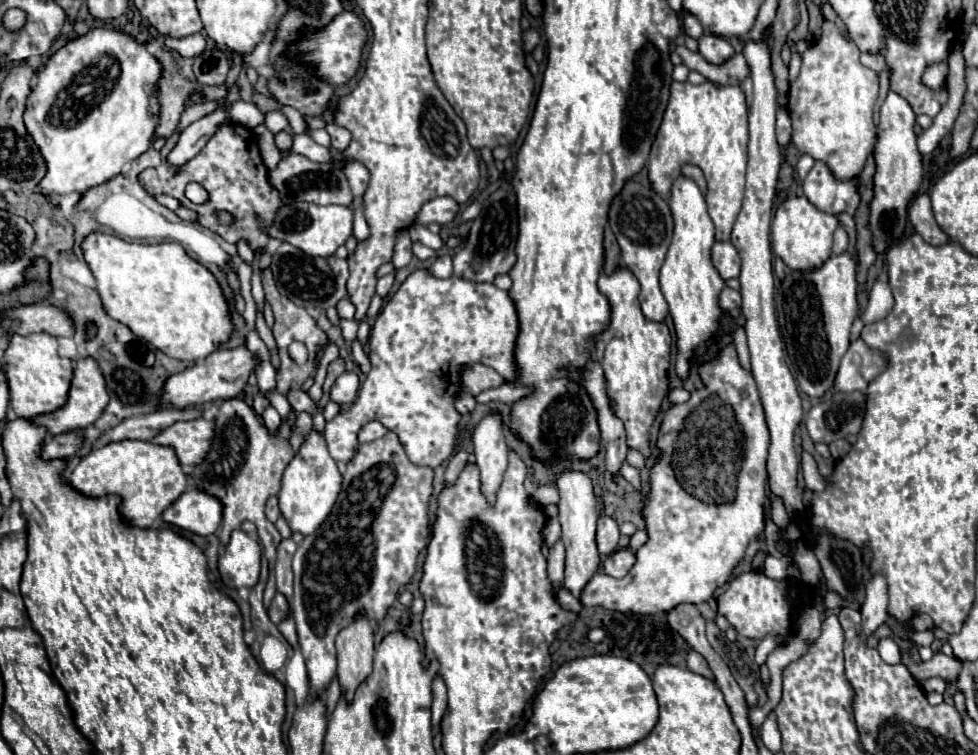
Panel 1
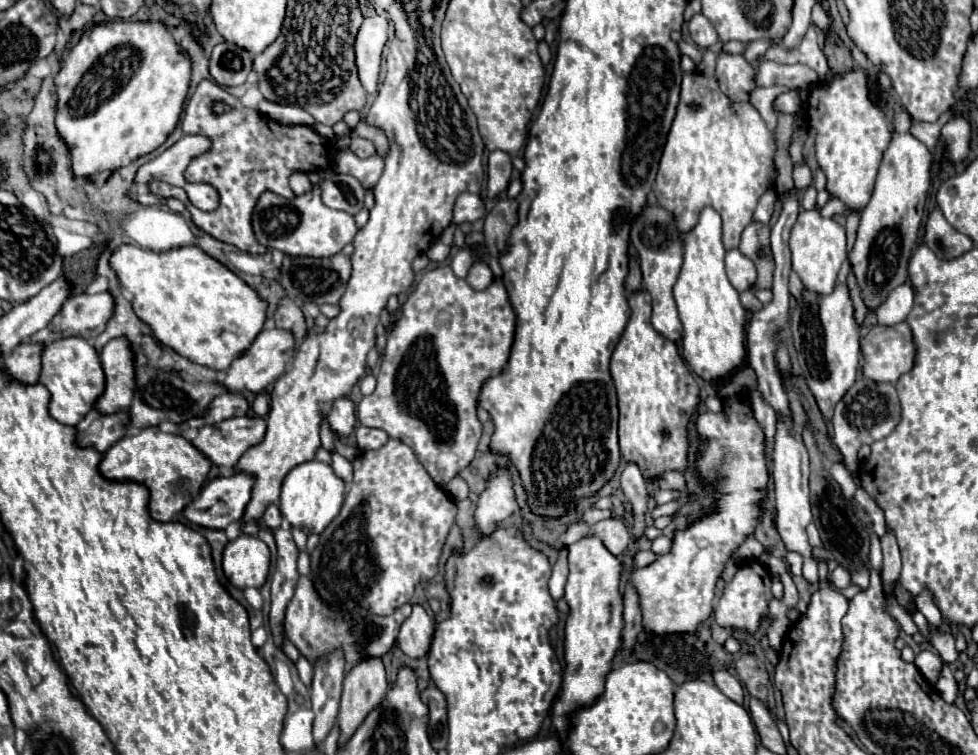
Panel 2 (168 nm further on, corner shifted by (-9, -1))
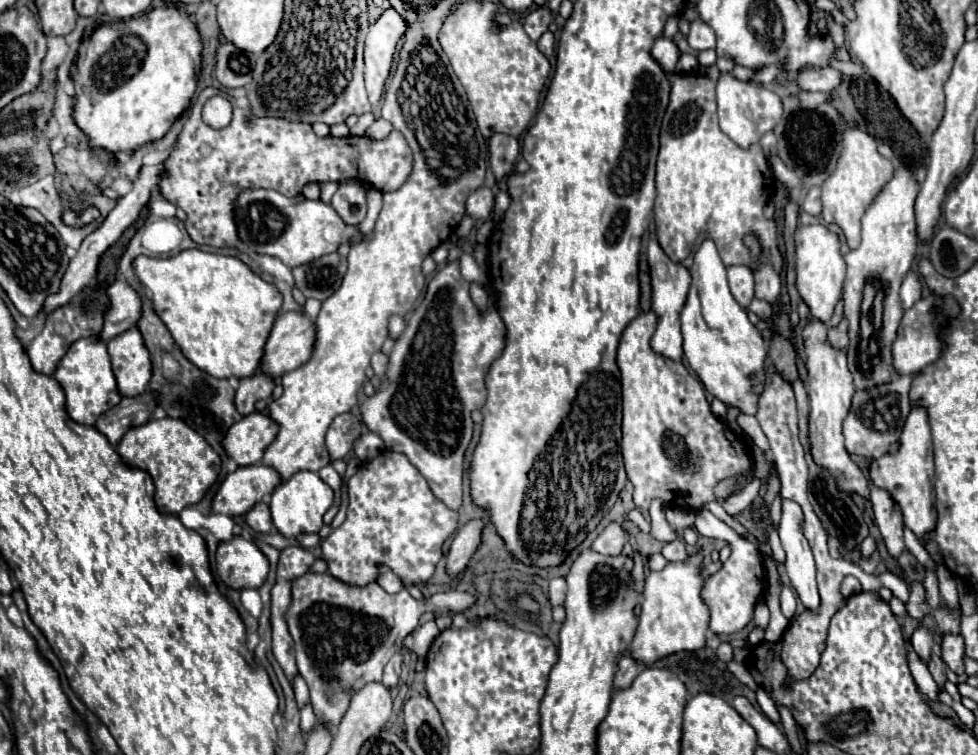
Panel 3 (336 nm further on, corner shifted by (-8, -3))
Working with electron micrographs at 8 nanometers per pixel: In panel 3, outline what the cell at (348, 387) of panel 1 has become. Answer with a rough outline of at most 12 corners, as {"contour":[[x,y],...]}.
{"contour":[[352,413],[338,415],[328,433],[330,459],[350,453],[362,423]]}

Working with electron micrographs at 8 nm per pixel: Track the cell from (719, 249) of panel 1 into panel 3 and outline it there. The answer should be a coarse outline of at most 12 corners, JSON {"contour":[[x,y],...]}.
{"contour":[[748,265],[728,267],[728,283],[740,307],[754,297],[754,275]]}

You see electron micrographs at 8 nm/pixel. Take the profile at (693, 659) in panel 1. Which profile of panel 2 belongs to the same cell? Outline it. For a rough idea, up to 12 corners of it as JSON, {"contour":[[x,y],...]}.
{"contour":[[729,671],[713,681],[731,701],[743,705],[743,687]]}

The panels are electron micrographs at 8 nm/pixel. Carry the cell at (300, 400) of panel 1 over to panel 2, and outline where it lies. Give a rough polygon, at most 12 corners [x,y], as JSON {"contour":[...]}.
{"contour":[[327,419],[321,425],[321,443],[329,453],[335,453],[333,433]]}

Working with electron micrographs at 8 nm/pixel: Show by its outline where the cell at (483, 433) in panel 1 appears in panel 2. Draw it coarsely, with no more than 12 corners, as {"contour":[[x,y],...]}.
{"contour":[[497,471],[481,493],[475,529],[491,535],[517,511],[509,471]]}

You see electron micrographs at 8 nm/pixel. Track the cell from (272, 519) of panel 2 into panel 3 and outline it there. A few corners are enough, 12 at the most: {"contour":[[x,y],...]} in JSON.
{"contour":[[260,501],[246,513],[246,523],[258,531],[272,529],[270,507]]}

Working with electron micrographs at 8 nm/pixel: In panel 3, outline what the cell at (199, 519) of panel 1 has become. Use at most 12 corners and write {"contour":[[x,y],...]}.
{"contour":[[266,465],[230,473],[210,513],[246,515],[280,483]]}

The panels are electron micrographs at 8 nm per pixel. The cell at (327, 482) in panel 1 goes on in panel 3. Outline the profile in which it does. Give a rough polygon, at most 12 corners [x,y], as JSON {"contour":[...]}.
{"contour":[[298,471],[270,499],[284,537],[318,533],[334,491]]}

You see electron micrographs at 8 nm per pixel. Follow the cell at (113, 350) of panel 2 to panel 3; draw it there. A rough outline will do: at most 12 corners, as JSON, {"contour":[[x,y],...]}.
{"contour":[[136,327],[108,341],[122,397],[146,391],[152,363]]}

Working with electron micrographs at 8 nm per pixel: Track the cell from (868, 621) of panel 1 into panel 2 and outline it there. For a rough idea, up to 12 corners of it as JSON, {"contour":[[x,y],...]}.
{"contour":[[895,535],[881,537],[883,547],[881,581],[885,591],[901,573],[901,553]]}

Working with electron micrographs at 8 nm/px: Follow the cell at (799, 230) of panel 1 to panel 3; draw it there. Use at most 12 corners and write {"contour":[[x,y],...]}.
{"contour":[[798,225],[796,287],[828,321],[846,263],[826,225]]}

